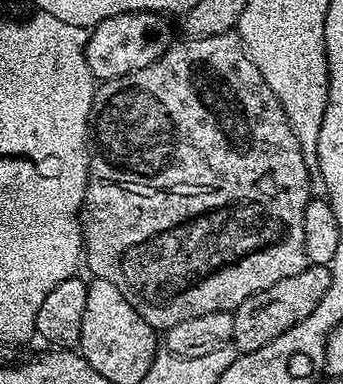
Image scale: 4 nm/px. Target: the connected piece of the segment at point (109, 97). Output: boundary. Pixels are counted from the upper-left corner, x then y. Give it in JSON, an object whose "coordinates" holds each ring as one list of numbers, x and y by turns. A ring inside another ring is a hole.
{"coordinates":[[231,32,218,36,204,36,203,38,183,37,181,41,171,44,164,52,164,56,160,56,155,62,148,64,148,68,136,68,136,72,128,72,128,76,120,76,102,82,95,89,94,99,90,105,90,130,92,131,92,145,88,150,90,172,86,179,86,201,82,203,80,211,85,269,87,266,94,278,103,278,108,280,108,284,116,284,116,288,120,288,124,300,128,300,128,304,132,304,132,308,136,308,136,312,140,312,142,319,158,332,171,330,176,324,180,324,180,320,192,320,196,316,204,316,208,312,220,312,221,310,233,312,238,309,240,304,244,304,244,300,248,300,248,296,252,296,264,288,272,288,272,284,276,284,288,276,296,276,296,272,306,269,308,265,304,252,304,208,312,197,312,191,310,191,312,175,304,164,304,152,300,152,300,140,296,140,296,132,292,132,292,124,288,124,288,116,284,112,280,100,276,100,276,92,272,92,272,88,268,88,264,76,260,76,260,68,256,68,256,64,252,64,252,60,237,33]]}

